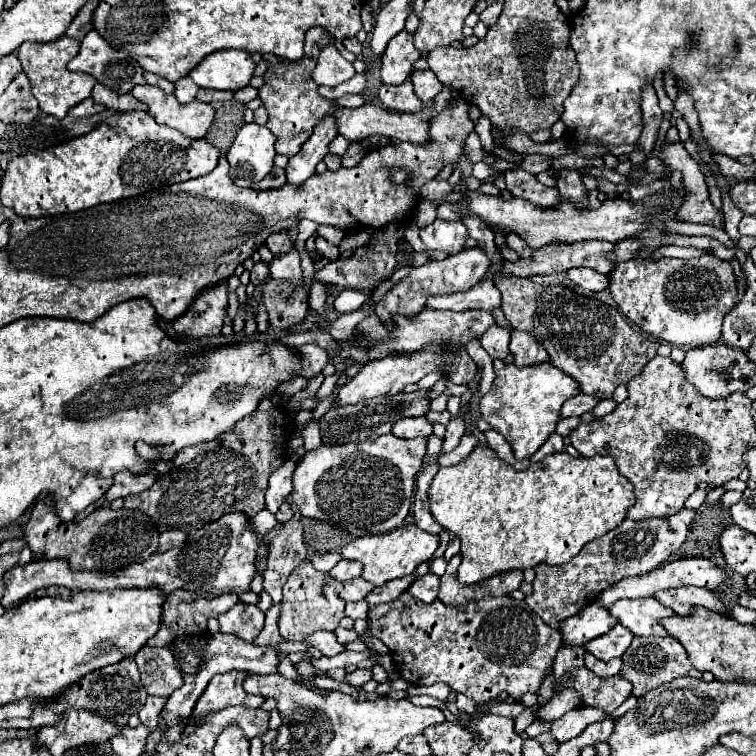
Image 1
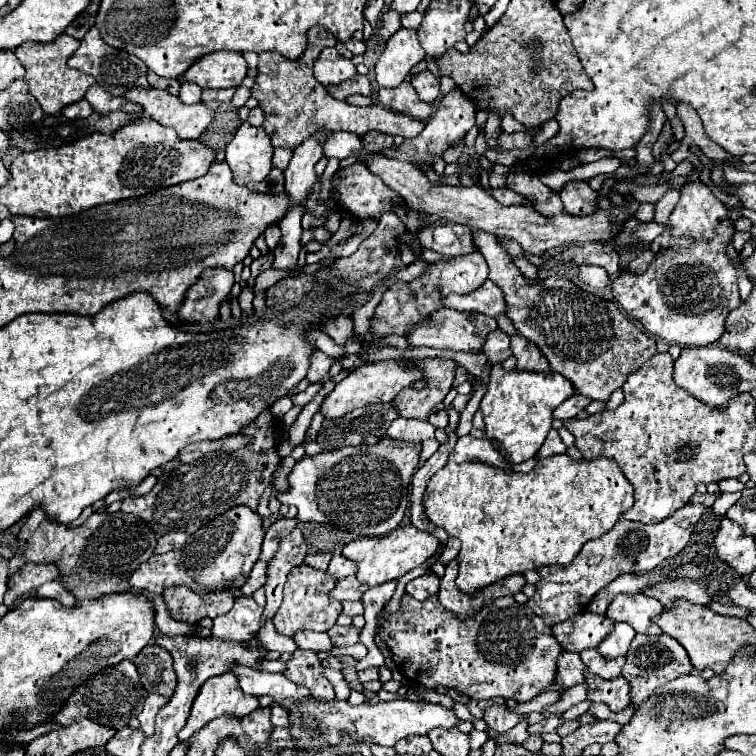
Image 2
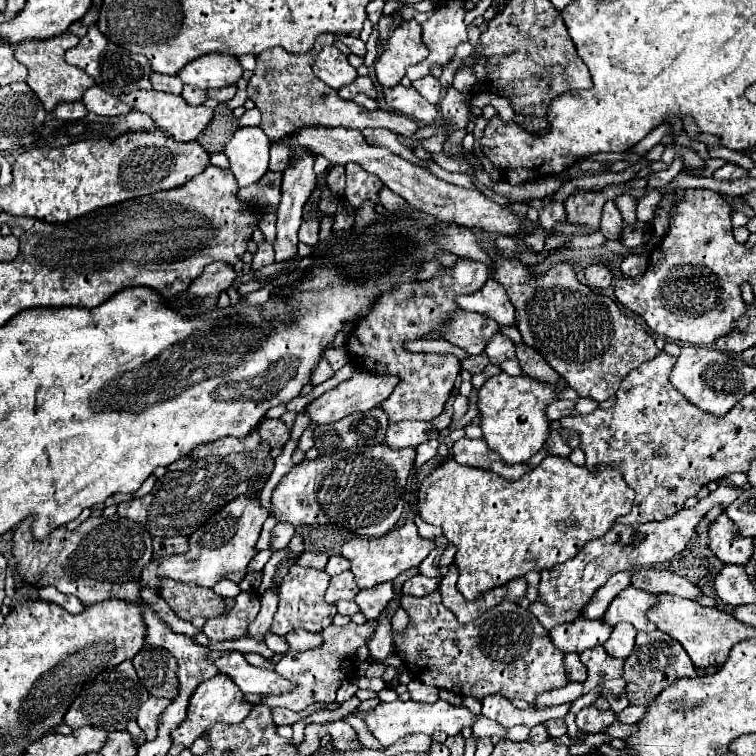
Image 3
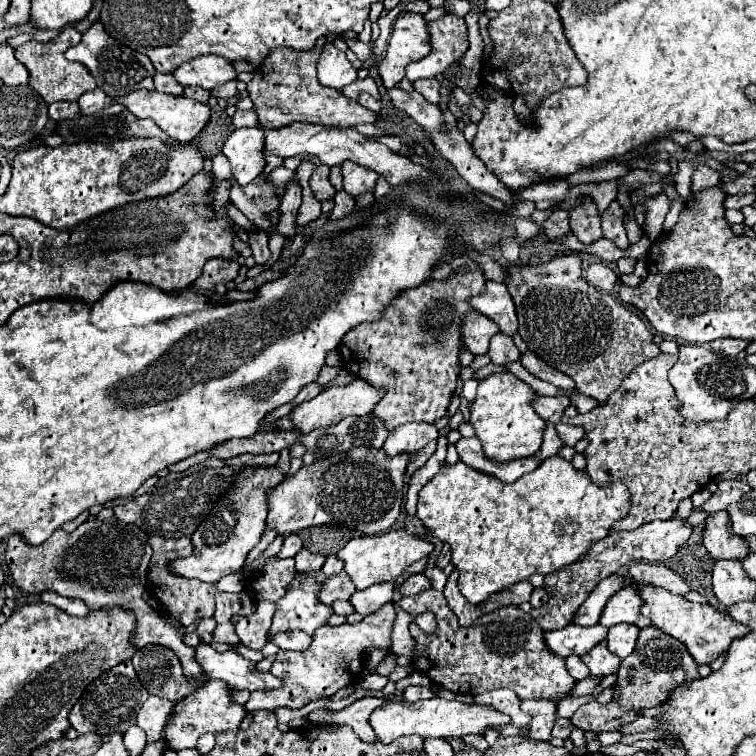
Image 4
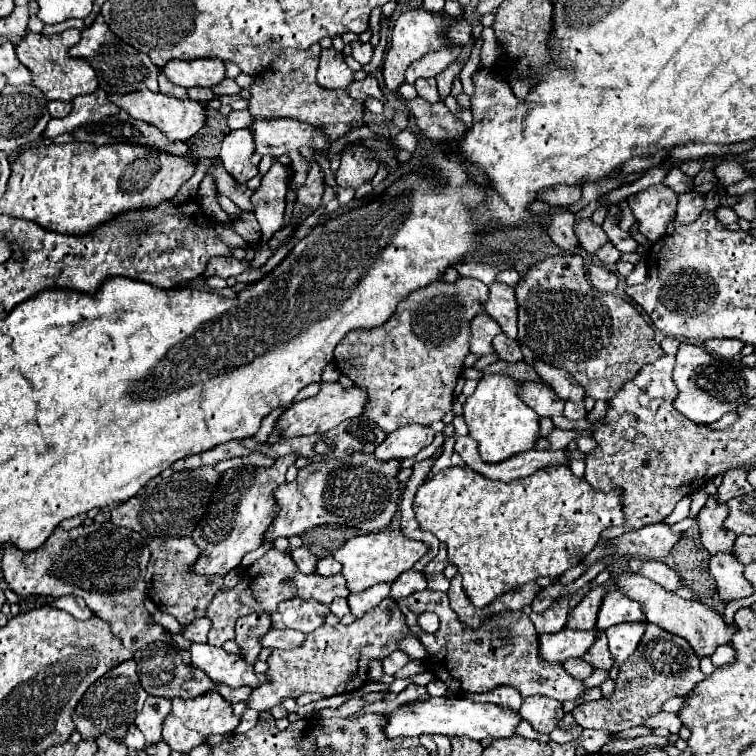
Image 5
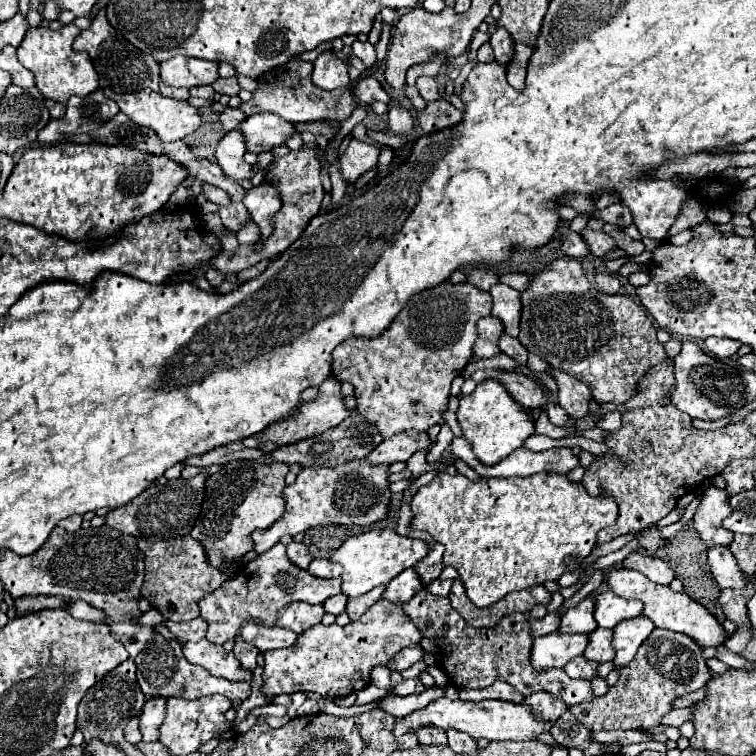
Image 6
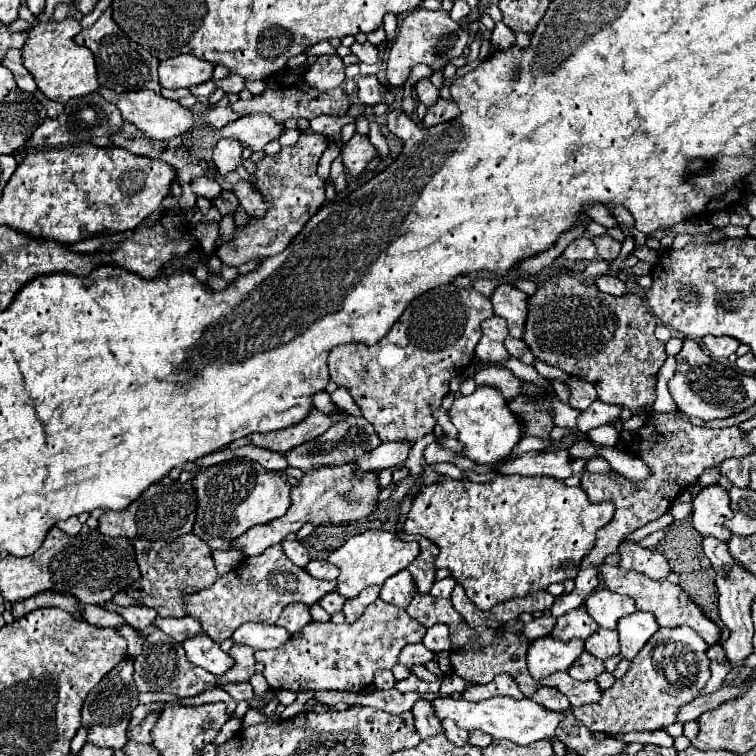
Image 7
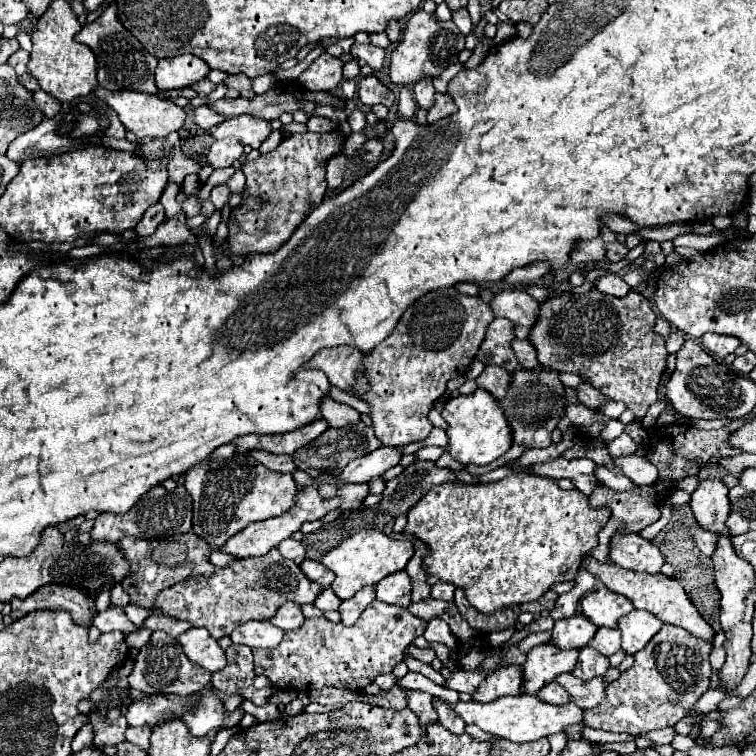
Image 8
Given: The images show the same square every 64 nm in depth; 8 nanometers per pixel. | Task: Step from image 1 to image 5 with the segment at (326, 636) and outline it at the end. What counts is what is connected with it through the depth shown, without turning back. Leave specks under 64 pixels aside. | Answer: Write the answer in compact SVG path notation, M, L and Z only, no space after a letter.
M270 628L270 632L266 632L266 636L262 636L260 644L262 648L298 648L304 642L306 634L296 632L296 630L278 630L278 628Z

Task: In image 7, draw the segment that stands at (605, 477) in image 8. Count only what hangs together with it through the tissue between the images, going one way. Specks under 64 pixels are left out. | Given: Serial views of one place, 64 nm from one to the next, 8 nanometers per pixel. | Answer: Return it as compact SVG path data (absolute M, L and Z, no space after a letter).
M590 458L588 460L588 472L596 472L596 474L606 474L606 472L612 472L610 464L604 460L604 458Z

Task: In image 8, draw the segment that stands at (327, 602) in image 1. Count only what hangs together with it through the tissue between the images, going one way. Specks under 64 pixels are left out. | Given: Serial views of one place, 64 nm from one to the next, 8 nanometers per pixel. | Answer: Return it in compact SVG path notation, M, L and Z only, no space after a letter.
M294 602L282 604L282 608L278 608L278 612L276 612L276 616L270 618L270 622L282 630L294 630L302 624L302 620L304 620L304 616L300 612L300 606Z

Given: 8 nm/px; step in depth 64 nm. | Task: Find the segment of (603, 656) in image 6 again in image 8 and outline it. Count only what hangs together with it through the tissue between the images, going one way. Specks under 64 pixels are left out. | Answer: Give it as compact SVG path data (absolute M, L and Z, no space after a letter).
M598 628L594 638L588 642L594 650L598 650L604 656L612 656L620 650L620 632L618 628Z

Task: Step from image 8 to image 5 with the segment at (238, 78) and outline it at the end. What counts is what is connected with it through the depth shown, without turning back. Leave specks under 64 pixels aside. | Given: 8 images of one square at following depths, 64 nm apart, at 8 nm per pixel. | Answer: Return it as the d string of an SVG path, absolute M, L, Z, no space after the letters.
M226 78L226 80L222 80L222 84L216 84L212 90L214 90L214 94L216 94L216 96L222 96L222 94L236 96L236 94L240 92L240 86L236 84L236 80L232 80L232 78Z

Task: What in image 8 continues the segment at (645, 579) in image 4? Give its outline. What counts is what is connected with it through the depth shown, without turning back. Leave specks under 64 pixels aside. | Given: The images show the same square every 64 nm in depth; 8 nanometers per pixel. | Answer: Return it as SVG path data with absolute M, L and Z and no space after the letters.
M618 532L618 536L614 536L614 544L610 544L610 562L628 570L658 574L664 558L658 546L644 540L638 532Z

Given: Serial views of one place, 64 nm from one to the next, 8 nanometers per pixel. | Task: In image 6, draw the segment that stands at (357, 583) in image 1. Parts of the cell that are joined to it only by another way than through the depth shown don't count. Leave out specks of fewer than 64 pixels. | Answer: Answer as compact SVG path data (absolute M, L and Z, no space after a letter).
M278 542L274 548L266 550L264 554L258 554L252 562L244 564L232 578L224 580L218 590L206 594L198 602L198 608L200 618L204 618L208 624L206 638L214 644L224 644L226 640L232 640L240 626L248 620L260 620L264 626L274 626L278 612L286 604L300 600L308 604L322 604L322 600L328 600L336 594L340 594L340 578L324 580L308 574L306 570L300 570L288 560L286 546Z

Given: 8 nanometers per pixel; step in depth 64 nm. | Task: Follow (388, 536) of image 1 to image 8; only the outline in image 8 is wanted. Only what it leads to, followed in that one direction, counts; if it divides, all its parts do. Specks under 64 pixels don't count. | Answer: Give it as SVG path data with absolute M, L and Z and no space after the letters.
M360 530L346 538L340 546L330 550L320 562L330 568L336 574L336 580L332 582L332 590L340 600L352 598L360 588L372 586L386 578L388 574L394 574L398 570L406 568L406 562L414 554L410 540L390 540L386 534L378 530Z

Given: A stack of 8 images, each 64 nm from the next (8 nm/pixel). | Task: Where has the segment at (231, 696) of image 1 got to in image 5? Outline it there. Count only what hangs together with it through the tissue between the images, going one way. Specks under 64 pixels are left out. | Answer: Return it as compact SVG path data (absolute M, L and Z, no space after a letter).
M216 690L192 698L192 700L182 700L182 698L174 698L172 700L172 710L168 714L168 718L164 720L164 730L162 730L162 740L176 752L188 754L194 746L206 742L208 736L212 734L228 734L232 732L236 726L240 724L240 718L236 718L232 714L232 704L226 702Z

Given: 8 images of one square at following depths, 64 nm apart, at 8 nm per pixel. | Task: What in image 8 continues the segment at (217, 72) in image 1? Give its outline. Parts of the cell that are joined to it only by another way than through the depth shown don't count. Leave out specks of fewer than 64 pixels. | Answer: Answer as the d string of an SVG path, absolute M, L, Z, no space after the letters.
M182 54L178 58L162 58L158 60L154 78L156 86L160 90L172 90L172 88L184 88L192 86L194 82L206 78L210 72L208 64L192 54Z

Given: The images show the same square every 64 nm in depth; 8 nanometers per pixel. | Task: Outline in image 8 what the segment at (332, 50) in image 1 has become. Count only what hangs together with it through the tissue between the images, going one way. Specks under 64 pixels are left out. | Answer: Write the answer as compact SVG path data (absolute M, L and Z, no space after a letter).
M324 52L300 74L298 80L306 90L334 92L342 82L342 60Z

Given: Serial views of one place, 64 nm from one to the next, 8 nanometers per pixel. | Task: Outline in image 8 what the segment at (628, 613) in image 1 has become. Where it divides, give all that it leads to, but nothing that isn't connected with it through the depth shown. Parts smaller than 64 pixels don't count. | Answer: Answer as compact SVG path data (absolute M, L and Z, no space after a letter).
M608 588L594 590L580 600L582 614L596 626L616 628L620 616L626 616L634 610L632 602L626 596L620 596Z

